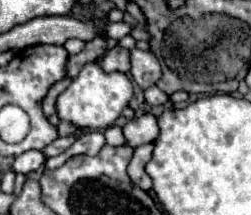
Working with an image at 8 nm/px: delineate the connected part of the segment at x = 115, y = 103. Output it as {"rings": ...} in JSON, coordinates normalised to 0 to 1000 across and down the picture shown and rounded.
{"rings":[[[363,288],[363,298],[339,298],[323,316],[315,353],[283,381],[283,400],[235,437],[219,502],[227,502],[235,558],[275,567],[299,595],[418,605],[482,540],[482,521],[514,484],[522,447],[530,447],[530,391],[490,335],[418,344],[386,288]]]}

